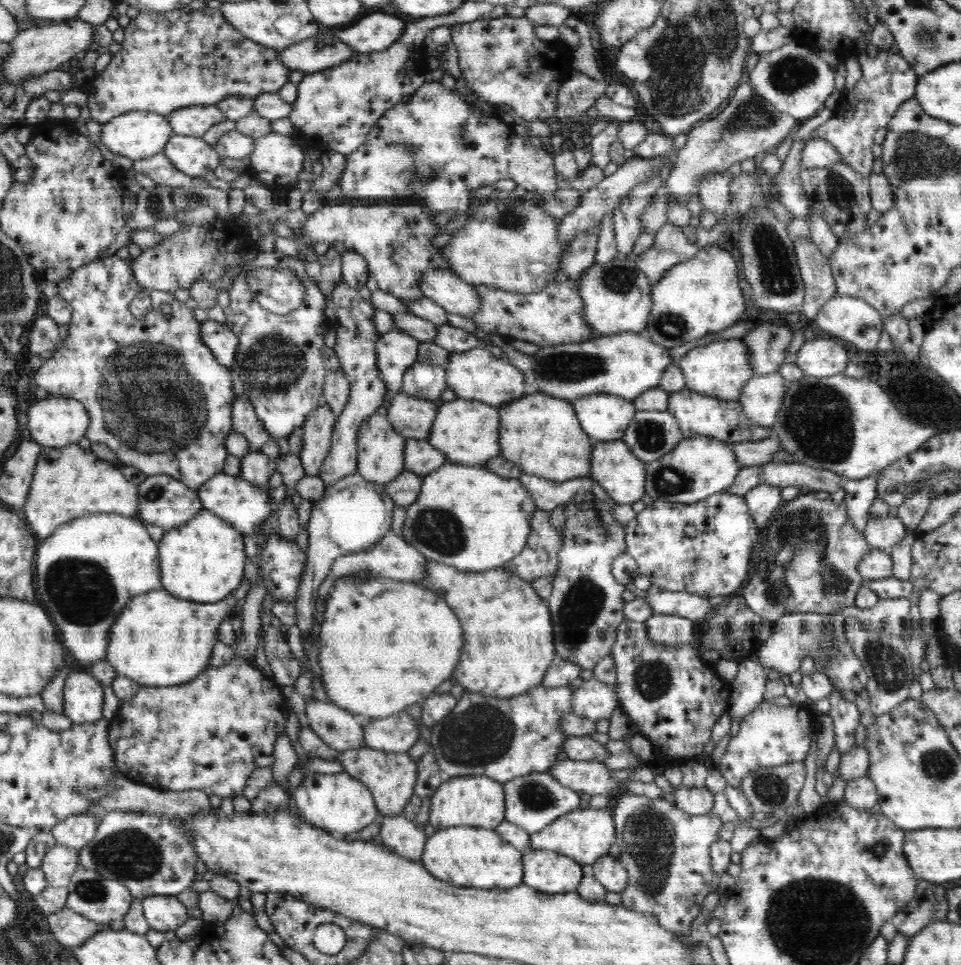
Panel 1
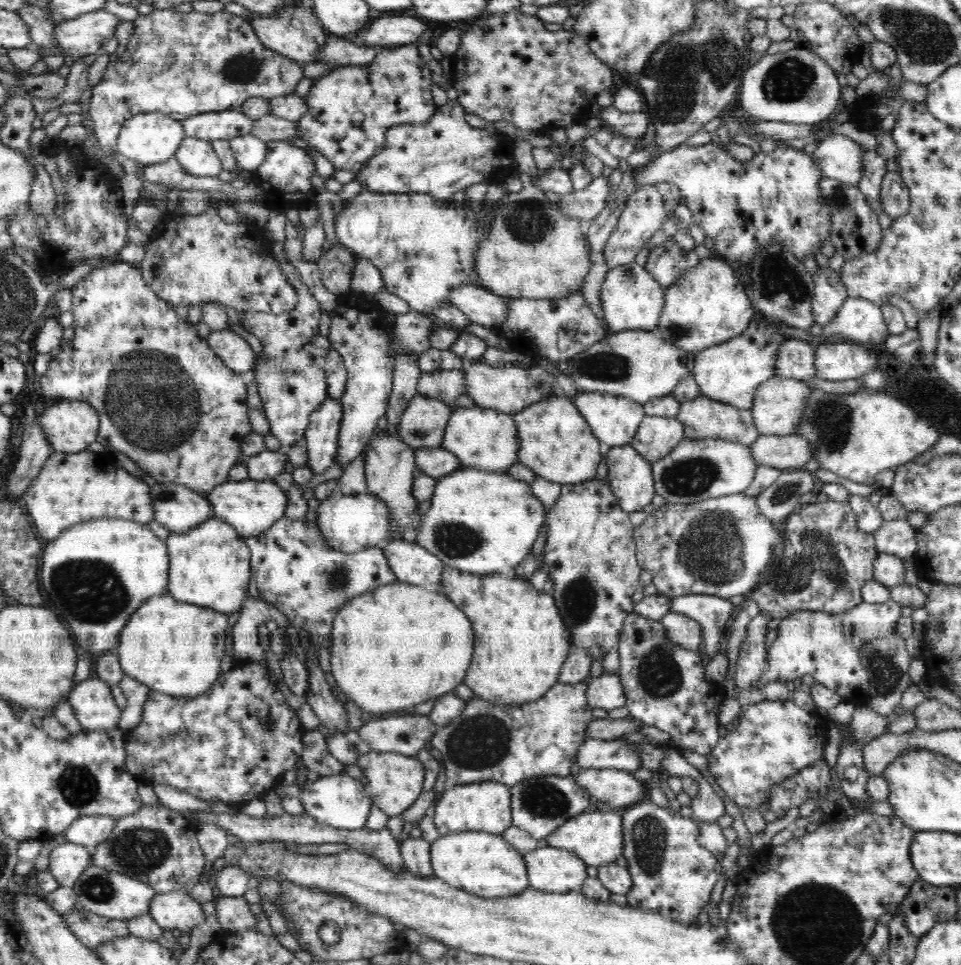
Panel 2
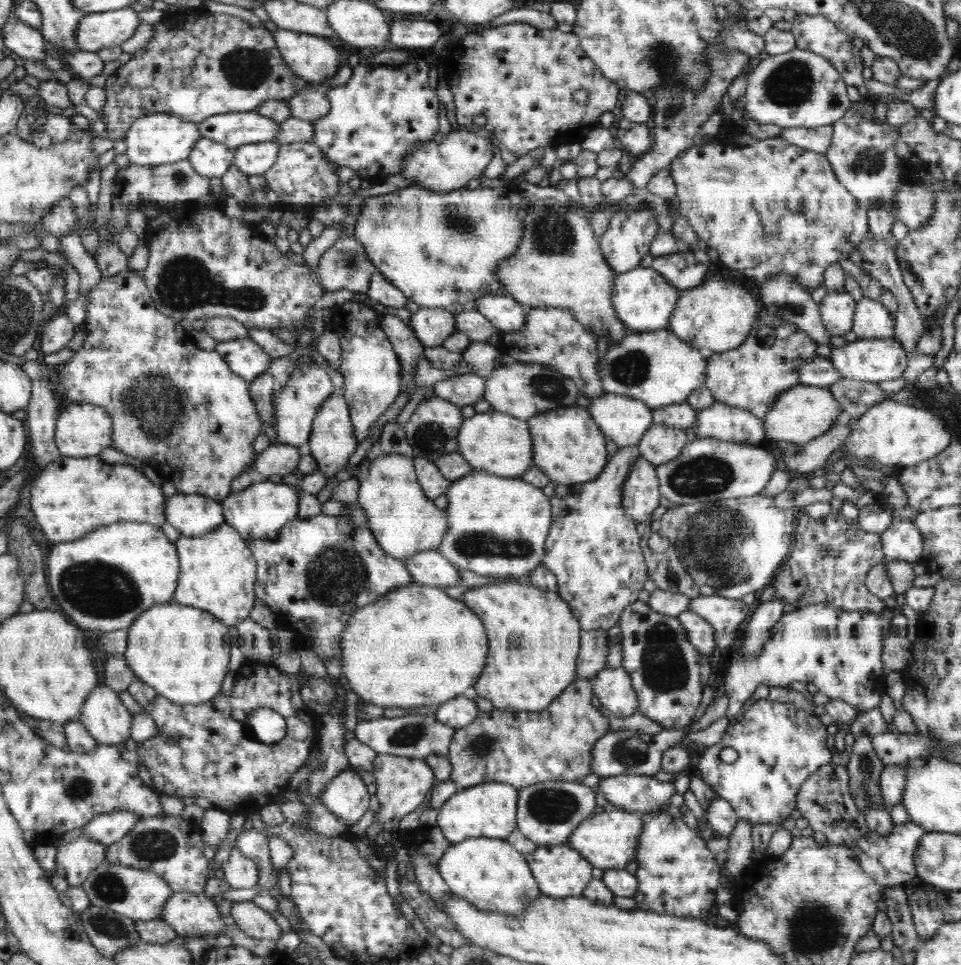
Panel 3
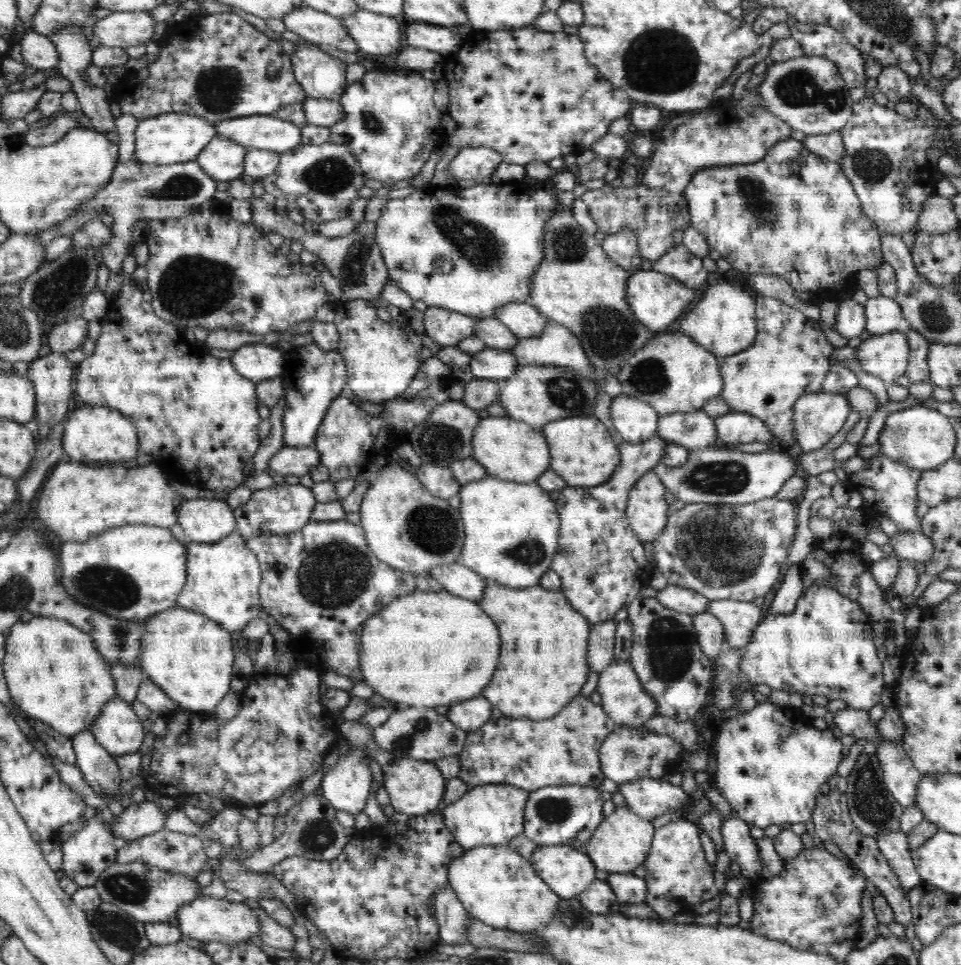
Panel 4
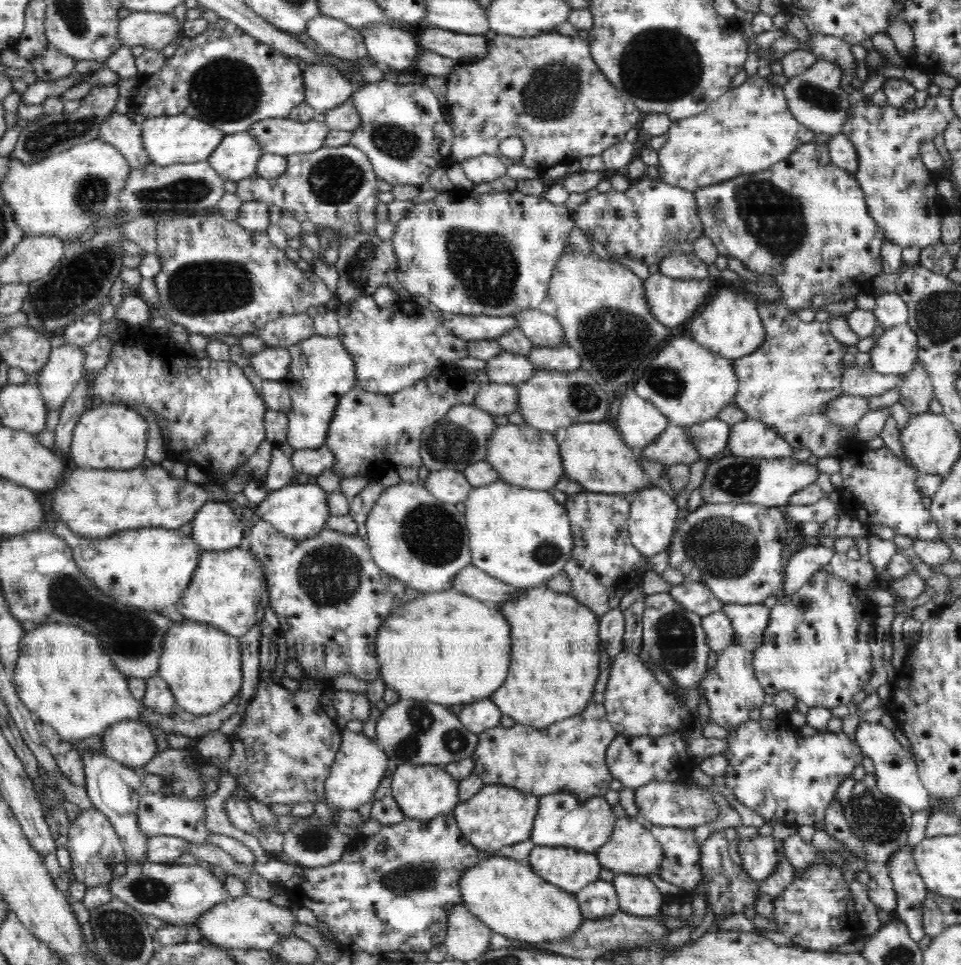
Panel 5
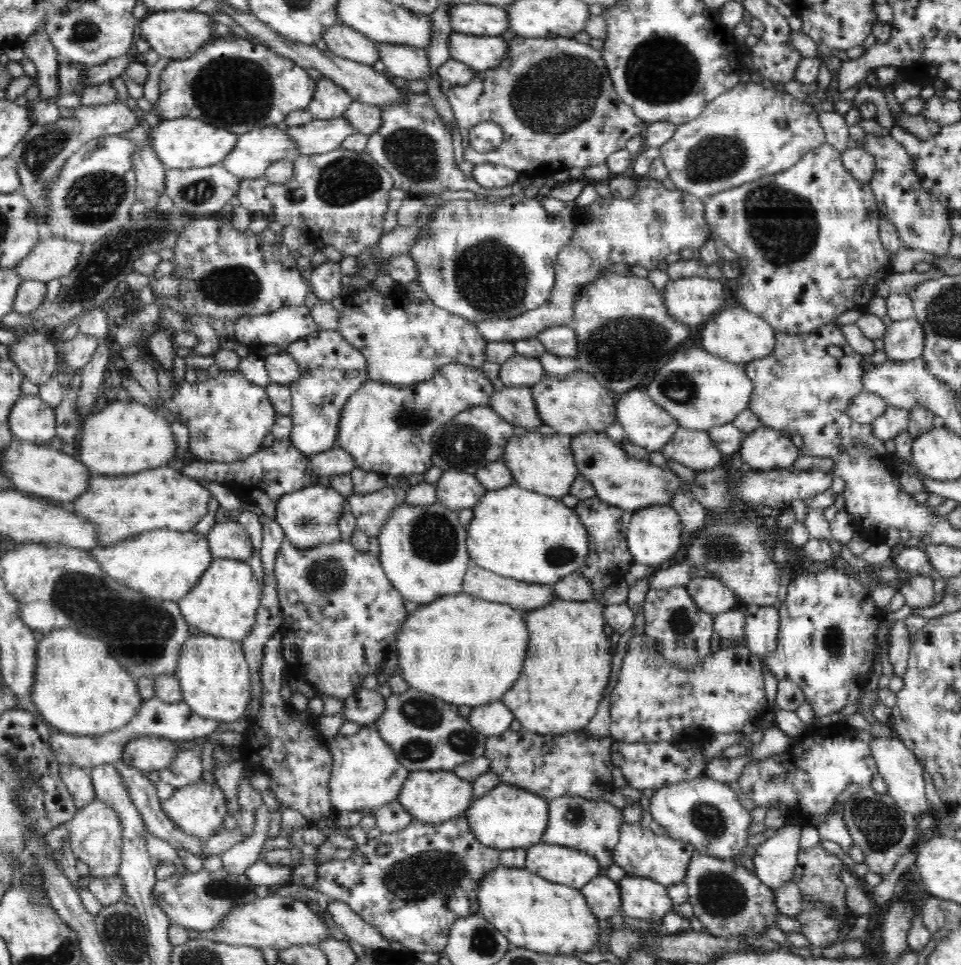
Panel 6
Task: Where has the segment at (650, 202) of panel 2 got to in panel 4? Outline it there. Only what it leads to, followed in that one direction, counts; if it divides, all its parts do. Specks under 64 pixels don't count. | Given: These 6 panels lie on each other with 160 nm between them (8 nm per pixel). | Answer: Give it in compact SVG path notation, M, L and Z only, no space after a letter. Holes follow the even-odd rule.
M626 227L606 235L601 245L607 257L628 273L642 264L643 258L638 249L638 235ZM680 243L668 250L662 258L654 261L652 268L656 272L673 276L684 286L697 289L707 286L709 272L702 265L702 259L694 256L683 243Z

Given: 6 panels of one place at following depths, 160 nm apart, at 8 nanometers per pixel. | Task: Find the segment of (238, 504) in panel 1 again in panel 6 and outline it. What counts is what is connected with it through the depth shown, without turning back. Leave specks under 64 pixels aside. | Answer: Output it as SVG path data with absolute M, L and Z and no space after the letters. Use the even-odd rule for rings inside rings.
M318 484L283 494L276 505L274 519L285 532L289 543L298 548L314 548L341 540L338 519L346 505L346 497L337 490Z

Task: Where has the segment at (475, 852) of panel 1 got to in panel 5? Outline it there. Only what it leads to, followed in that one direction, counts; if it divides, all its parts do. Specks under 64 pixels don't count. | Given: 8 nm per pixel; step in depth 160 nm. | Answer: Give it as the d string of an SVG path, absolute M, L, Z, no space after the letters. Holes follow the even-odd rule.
M490 855L460 876L465 908L482 923L508 939L540 944L576 934L585 921L575 894L556 887L532 871L532 867L502 855Z

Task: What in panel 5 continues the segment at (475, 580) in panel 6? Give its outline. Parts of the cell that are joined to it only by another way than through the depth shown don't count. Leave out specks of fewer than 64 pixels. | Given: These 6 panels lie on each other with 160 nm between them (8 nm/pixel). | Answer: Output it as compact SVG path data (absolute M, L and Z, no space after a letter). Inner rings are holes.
M472 564L456 573L452 579L451 588L482 602L496 605L513 599L517 594L525 591L524 588L506 584L500 579L486 574Z

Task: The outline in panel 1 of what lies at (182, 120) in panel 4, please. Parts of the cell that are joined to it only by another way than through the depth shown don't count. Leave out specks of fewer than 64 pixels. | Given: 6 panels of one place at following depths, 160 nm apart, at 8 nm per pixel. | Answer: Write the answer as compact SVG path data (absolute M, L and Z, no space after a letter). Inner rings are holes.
M137 110L115 116L112 120L105 122L101 125L98 138L110 152L138 160L148 158L154 153L163 152L168 139L172 135L174 134L171 124L164 115L157 112Z

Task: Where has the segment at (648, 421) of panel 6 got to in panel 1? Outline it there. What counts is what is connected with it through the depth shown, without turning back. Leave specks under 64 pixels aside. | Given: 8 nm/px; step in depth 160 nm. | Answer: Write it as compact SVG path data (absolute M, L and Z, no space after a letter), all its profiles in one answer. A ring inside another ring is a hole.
M589 395L570 402L582 431L594 444L600 441L621 440L624 430L636 416L631 401L614 395Z

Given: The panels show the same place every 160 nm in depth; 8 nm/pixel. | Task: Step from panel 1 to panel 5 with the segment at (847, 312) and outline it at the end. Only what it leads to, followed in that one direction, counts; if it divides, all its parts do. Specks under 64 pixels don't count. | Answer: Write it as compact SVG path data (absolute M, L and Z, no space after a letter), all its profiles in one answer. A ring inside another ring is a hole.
M893 291L875 295L873 315L884 329L888 329L906 323L909 312L900 295Z

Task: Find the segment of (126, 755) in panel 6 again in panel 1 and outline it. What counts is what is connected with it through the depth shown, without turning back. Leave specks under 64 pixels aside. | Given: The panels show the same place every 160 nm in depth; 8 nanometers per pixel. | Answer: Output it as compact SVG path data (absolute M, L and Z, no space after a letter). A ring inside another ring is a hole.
M70 672L64 686L63 713L76 724L102 719L103 688L90 672Z

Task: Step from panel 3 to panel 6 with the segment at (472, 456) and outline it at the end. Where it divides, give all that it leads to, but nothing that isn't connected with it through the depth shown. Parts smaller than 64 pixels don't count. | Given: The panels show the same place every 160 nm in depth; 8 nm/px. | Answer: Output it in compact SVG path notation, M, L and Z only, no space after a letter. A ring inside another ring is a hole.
M528 432L522 436L515 435L503 451L500 460L506 463L515 484L546 496L560 499L569 494L570 485L579 476L572 455L571 438L568 435L547 436L535 432Z

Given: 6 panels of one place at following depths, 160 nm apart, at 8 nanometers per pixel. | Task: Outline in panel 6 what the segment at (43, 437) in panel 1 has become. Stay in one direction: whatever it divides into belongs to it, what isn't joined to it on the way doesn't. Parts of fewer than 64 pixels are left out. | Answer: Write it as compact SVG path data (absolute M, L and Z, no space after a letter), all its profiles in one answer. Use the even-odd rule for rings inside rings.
M124 396L110 402L100 412L89 414L82 424L77 449L80 456L76 458L88 468L91 476L132 475L166 466L170 460L176 458L176 440L170 423L158 415L156 410L152 411L144 404Z

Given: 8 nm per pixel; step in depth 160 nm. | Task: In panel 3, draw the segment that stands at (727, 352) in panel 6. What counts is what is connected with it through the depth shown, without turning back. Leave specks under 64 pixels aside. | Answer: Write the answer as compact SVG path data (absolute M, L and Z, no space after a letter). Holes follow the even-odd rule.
M715 276L698 286L680 291L667 328L694 348L708 350L710 353L726 352L740 346L752 332L755 317L760 311L757 307L759 303L734 282Z

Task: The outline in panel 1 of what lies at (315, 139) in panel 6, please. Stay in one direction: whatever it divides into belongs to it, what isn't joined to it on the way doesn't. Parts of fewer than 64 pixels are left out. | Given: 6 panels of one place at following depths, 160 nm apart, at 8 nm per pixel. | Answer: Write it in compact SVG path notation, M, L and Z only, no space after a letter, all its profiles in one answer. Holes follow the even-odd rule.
M216 105L177 108L166 116L174 135L202 137L208 129L227 116Z

